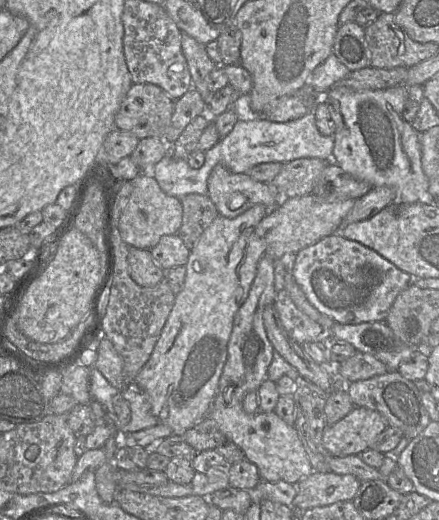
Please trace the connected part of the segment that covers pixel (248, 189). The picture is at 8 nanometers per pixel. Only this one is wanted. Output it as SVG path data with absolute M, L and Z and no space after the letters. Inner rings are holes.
M220 164L211 170L207 187L218 214L229 219L256 204L262 204L269 210L279 204L269 183L258 182L247 173L232 173Z

